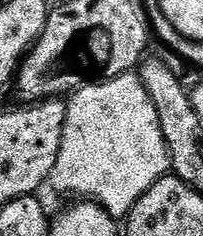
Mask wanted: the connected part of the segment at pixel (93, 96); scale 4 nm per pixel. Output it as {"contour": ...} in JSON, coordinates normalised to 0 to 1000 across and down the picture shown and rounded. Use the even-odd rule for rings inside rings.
{"contour":[[[640,309],[488,352],[433,356],[374,390],[330,436],[330,513],[310,547],[310,597],[271,716],[251,716],[236,788],[300,826],[379,826],[384,847],[478,860],[562,919],[616,919],[665,852],[764,784],[764,767],[837,737],[833,636],[783,547],[783,496],[724,377],[704,377],[690,331]]]}

